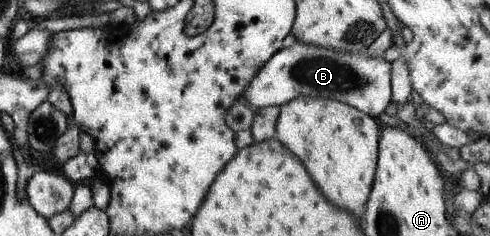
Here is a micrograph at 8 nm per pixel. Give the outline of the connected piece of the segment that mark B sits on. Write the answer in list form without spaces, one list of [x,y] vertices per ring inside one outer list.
[[[295,40],[288,47],[282,47],[277,53],[274,53],[261,66],[261,69],[253,76],[253,79],[245,88],[242,94],[243,98],[247,99],[252,109],[267,106],[279,107],[289,100],[295,99],[297,96],[329,98],[330,100],[346,103],[370,115],[372,118],[377,119],[379,113],[382,113],[390,102],[391,53],[389,53],[389,56],[386,56],[386,52],[382,52],[379,55],[371,55],[366,49],[367,48],[363,48],[353,53],[342,52],[332,50],[331,48],[302,44]]]

